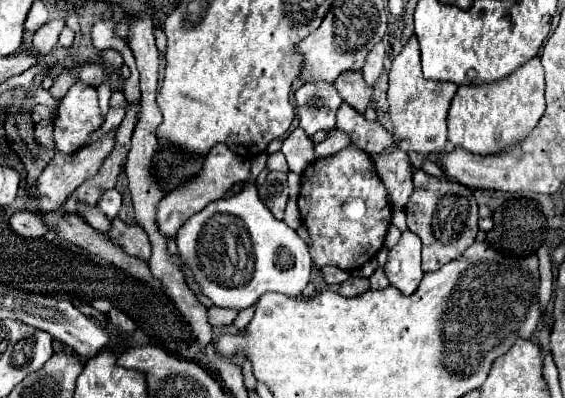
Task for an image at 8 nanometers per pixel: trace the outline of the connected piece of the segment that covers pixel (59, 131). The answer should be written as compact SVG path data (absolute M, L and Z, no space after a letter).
M77 81L67 95L59 101L57 115L53 119L53 143L57 153L73 155L89 137L101 129L105 117L99 109L97 89Z

